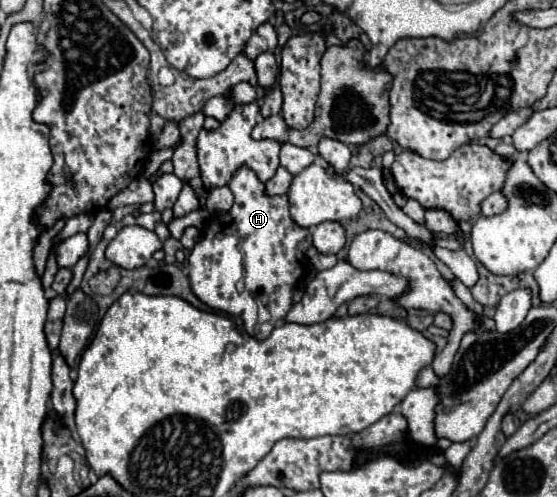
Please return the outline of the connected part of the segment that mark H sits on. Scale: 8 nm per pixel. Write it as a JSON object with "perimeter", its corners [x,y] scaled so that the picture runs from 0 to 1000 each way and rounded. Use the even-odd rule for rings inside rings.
{"perimeter":[[[427,342],[424,358],[417,358],[409,374],[420,390],[420,414],[413,427],[395,431],[373,451],[363,483],[338,515],[339,567],[345,567],[341,575],[355,604],[384,624],[431,636],[442,668],[460,684],[474,684],[492,664],[496,648],[524,620],[524,584],[542,559],[542,527],[549,503],[560,495],[560,479],[549,459],[524,447],[517,431],[517,394],[481,398],[481,390],[474,390],[474,370],[460,350],[452,350],[452,342]],[[409,483],[427,483],[424,495],[431,495],[438,511],[438,571],[445,592],[424,588],[427,563],[409,567]],[[452,596],[463,596],[463,604],[481,620],[488,636],[485,648],[470,656],[460,652],[460,608]]]}

